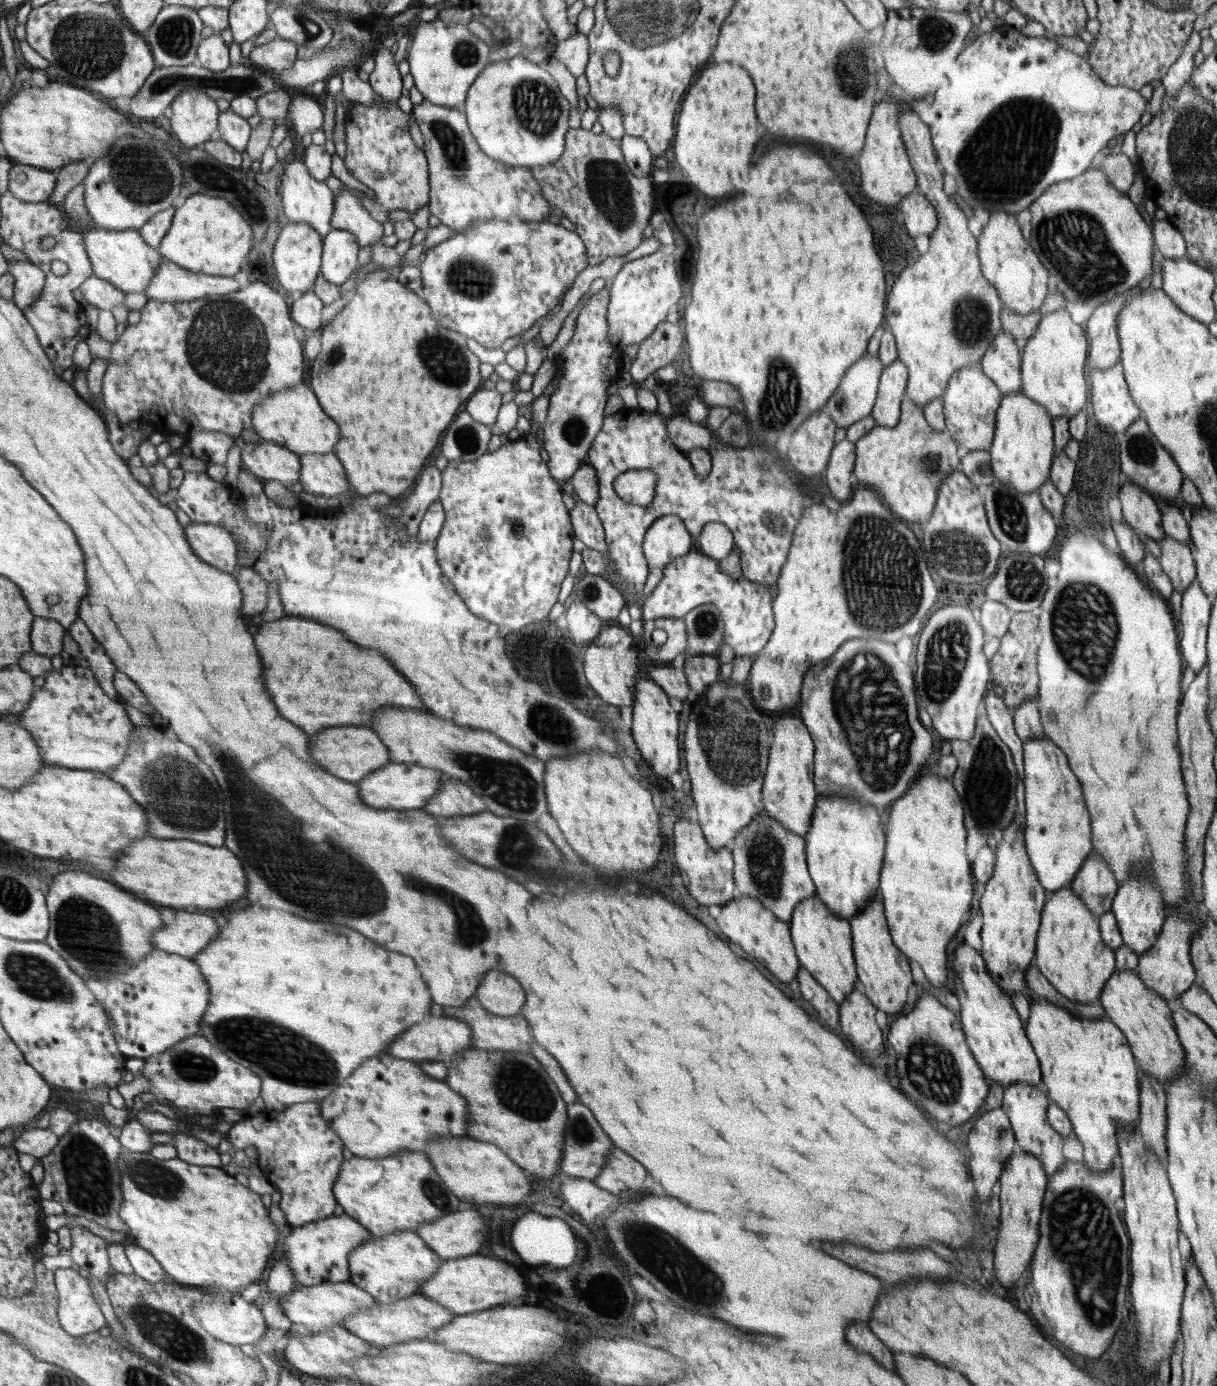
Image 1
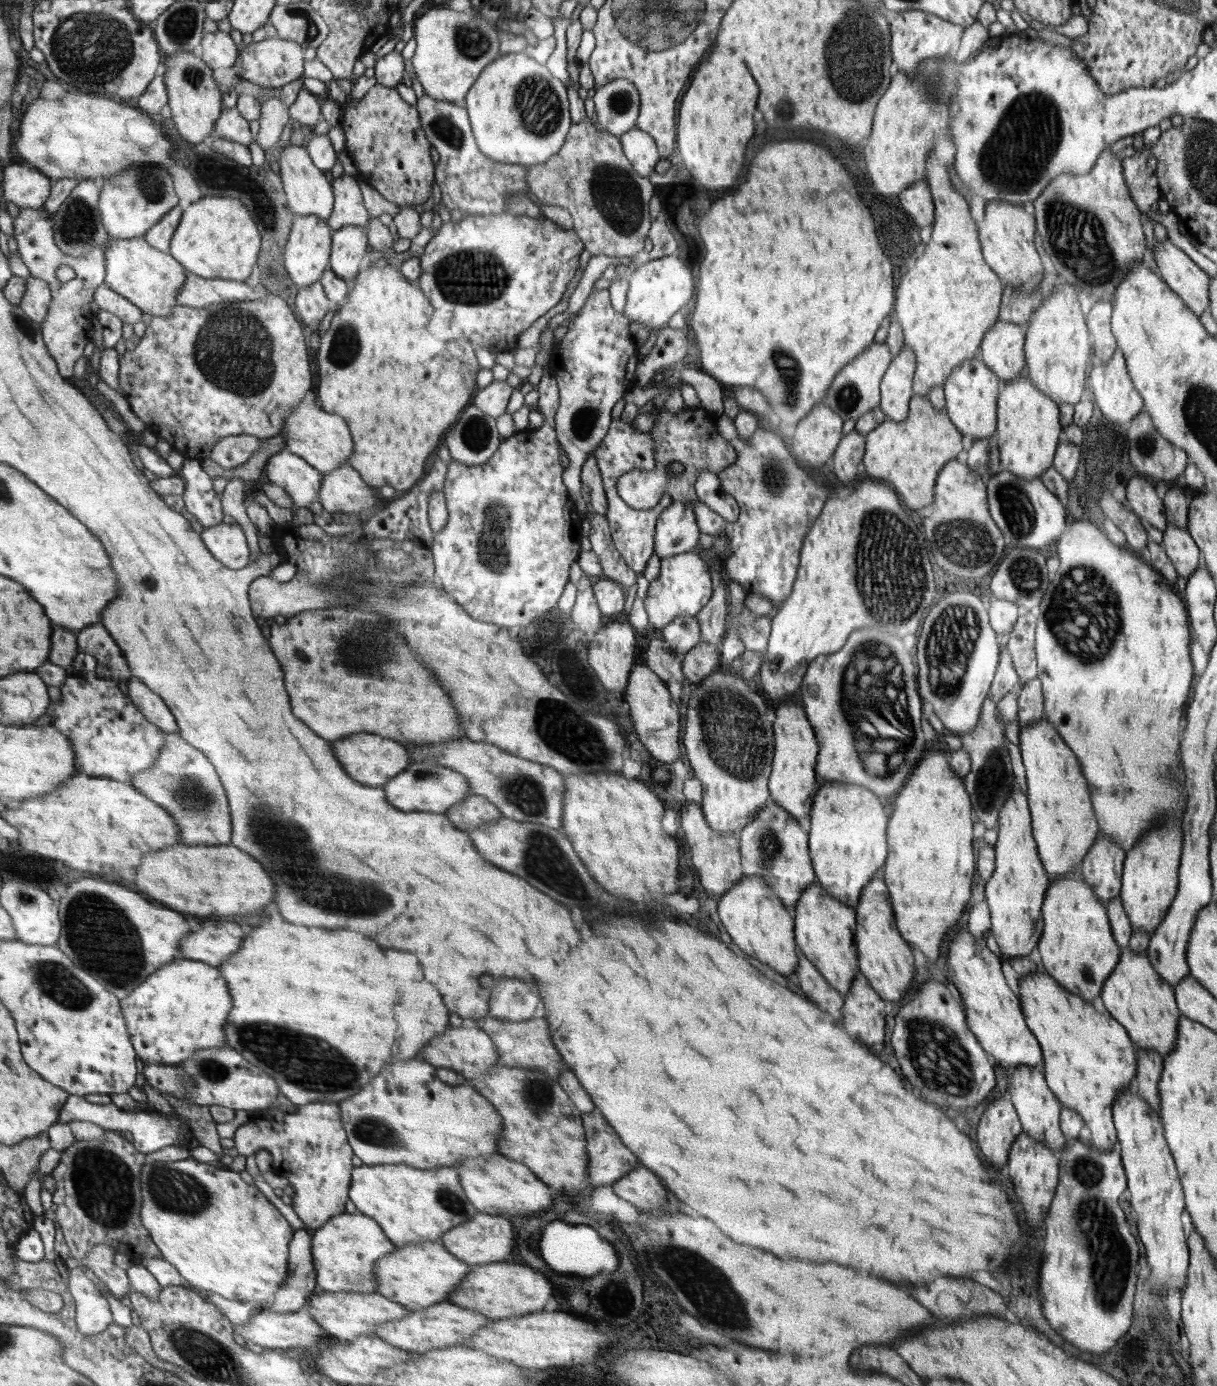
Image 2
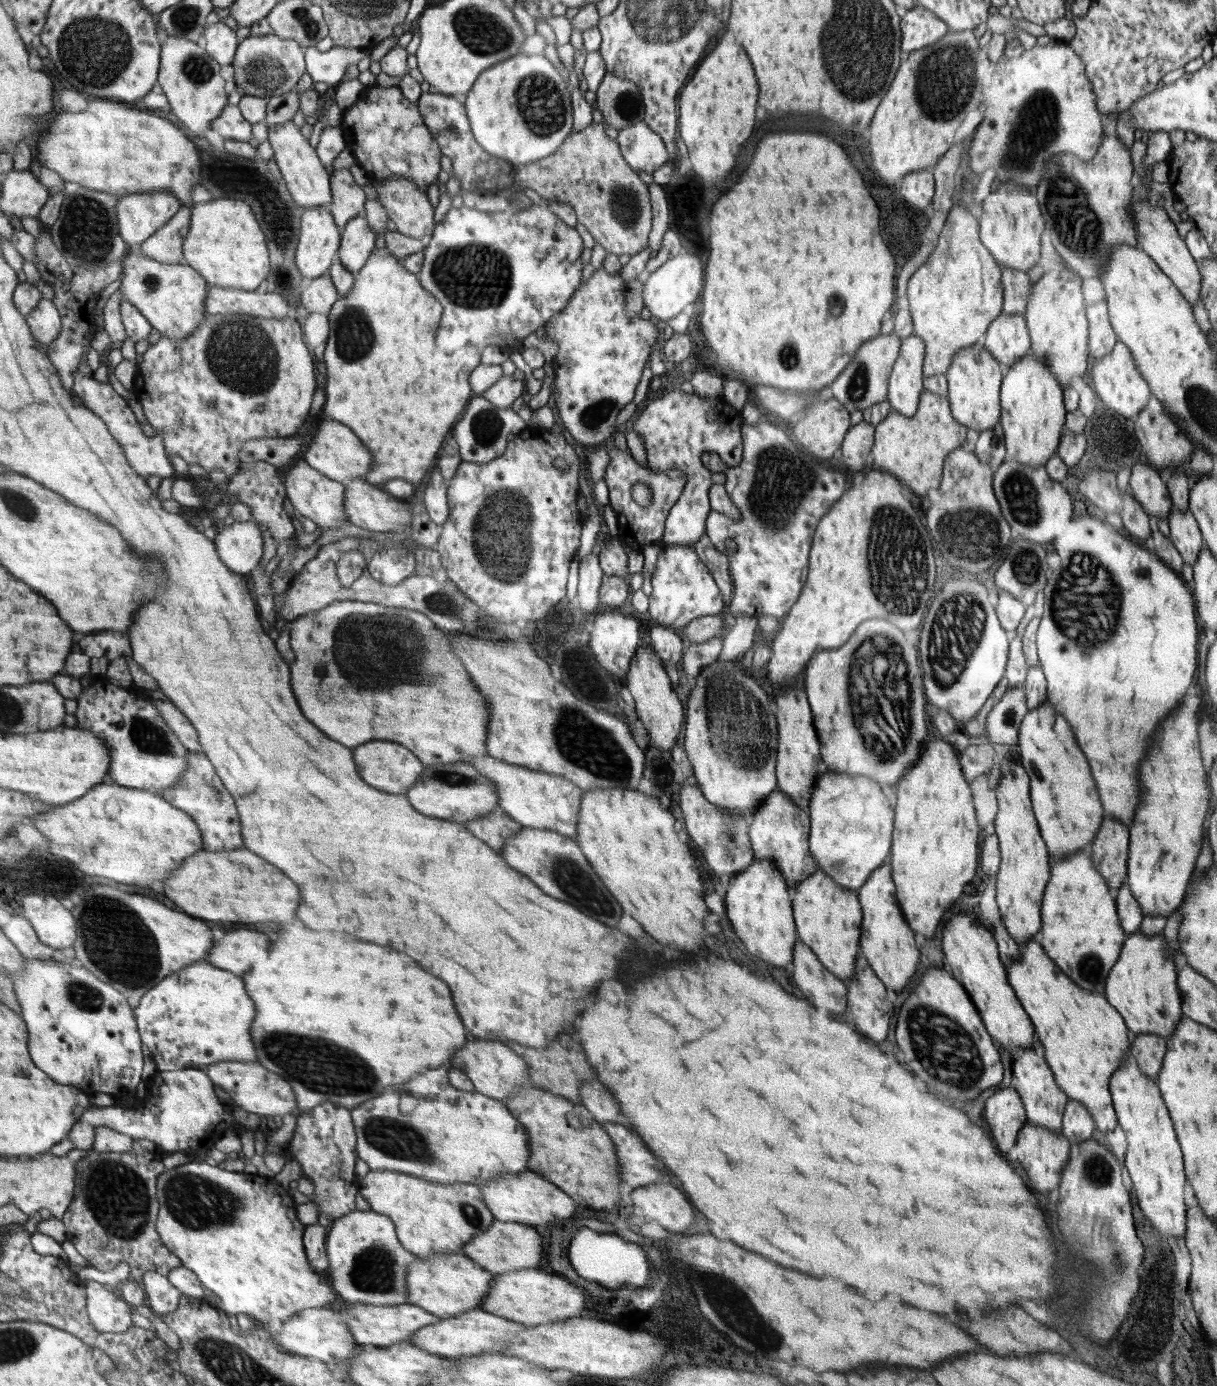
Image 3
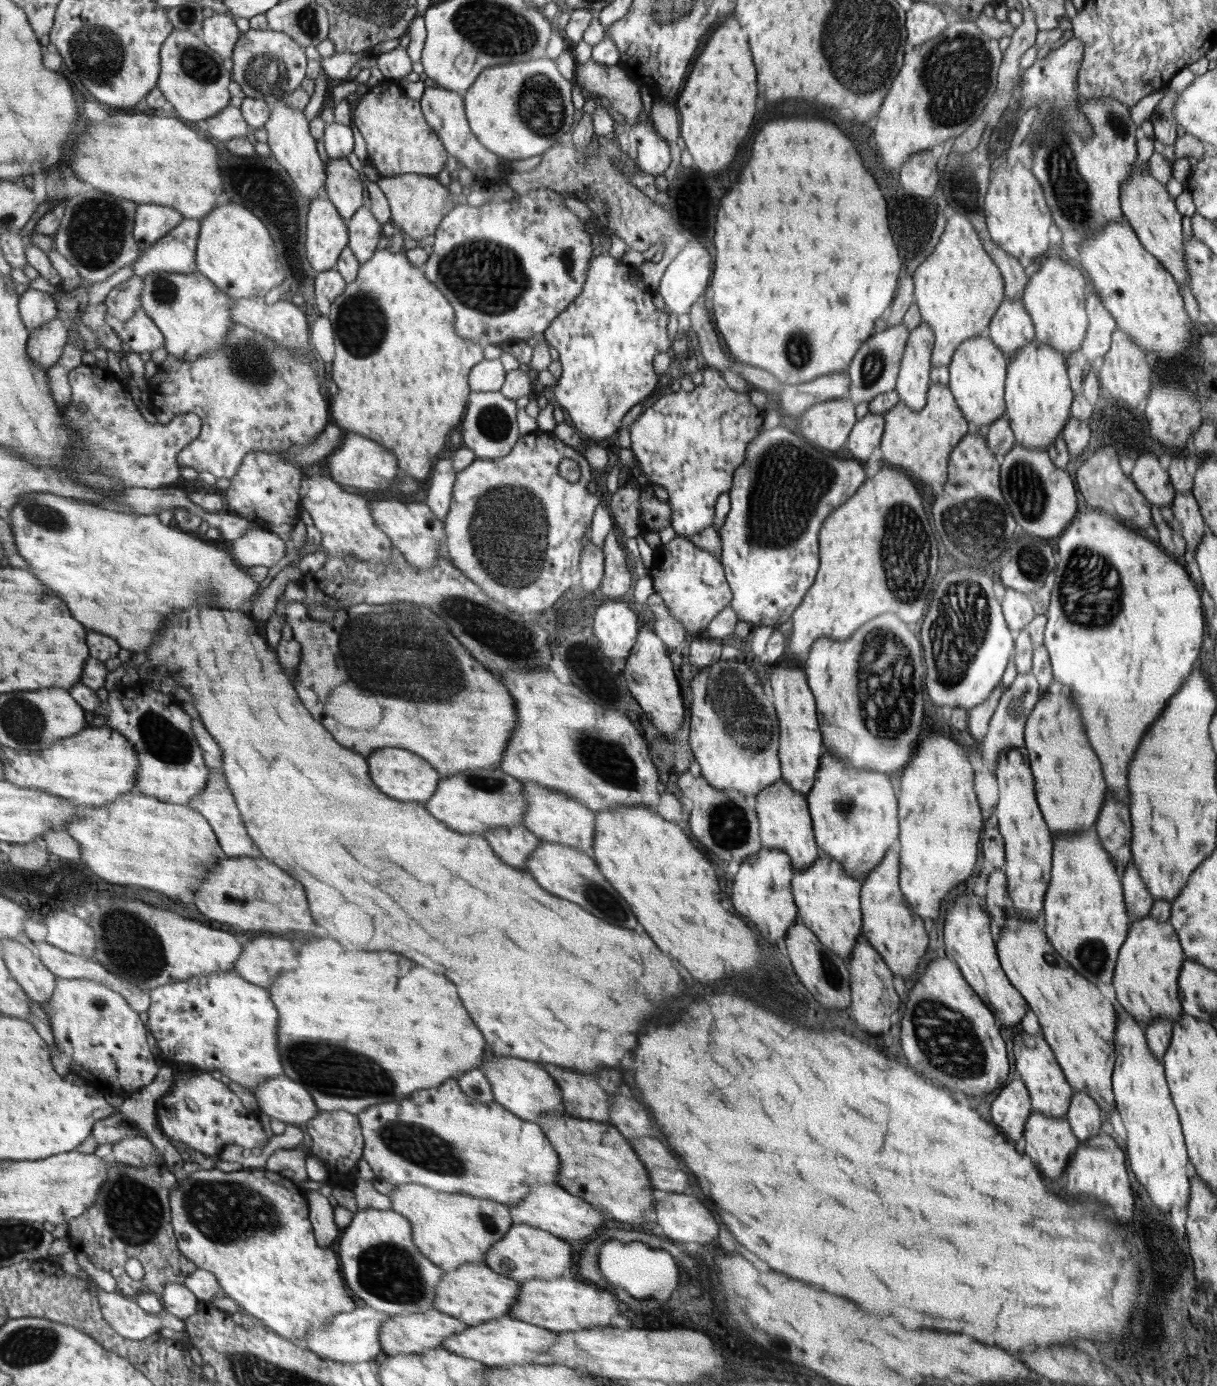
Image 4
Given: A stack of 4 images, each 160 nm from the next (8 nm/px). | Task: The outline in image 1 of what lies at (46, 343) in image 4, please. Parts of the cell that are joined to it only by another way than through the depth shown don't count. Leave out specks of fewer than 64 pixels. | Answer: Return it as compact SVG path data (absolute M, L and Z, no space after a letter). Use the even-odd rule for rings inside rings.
M26 260L10 262L10 274L15 278L13 301L24 311L40 298L45 273L37 265Z

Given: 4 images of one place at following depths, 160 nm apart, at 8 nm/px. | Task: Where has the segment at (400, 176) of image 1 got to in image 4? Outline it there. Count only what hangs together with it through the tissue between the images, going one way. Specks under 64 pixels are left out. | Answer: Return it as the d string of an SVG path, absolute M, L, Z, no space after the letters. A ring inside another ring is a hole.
M384 81L369 88L354 111L354 124L367 144L367 164L376 168L381 177L410 174L433 177L444 168L448 158L445 143L425 119L421 101L408 98L395 82Z

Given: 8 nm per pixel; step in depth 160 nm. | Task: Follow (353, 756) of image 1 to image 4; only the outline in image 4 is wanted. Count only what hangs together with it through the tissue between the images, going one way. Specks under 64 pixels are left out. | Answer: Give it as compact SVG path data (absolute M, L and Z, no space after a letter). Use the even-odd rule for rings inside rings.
M385 747L368 756L369 774L374 785L383 793L399 801L426 803L437 791L442 780L441 774L418 753L399 747Z

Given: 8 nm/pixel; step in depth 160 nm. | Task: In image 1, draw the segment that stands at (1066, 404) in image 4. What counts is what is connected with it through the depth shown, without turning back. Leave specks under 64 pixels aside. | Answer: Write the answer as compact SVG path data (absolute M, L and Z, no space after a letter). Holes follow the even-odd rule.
M1022 392L1003 395L995 416L995 433L989 448L996 479L1021 493L1039 489L1050 476L1053 461L1053 420L1043 404L1035 403Z

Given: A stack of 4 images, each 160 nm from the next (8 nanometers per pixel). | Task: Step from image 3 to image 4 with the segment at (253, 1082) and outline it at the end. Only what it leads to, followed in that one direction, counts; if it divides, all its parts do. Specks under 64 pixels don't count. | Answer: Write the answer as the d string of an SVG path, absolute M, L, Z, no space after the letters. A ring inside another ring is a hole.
M285 1074L265 1080L251 1092L258 1100L259 1112L287 1124L304 1127L320 1111L312 1092Z

